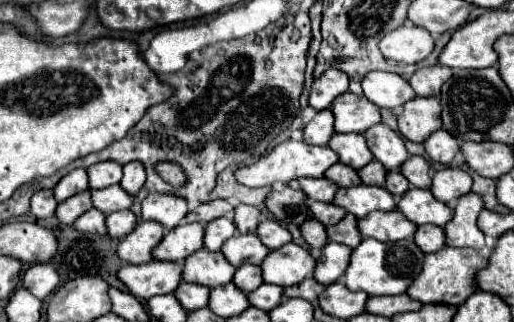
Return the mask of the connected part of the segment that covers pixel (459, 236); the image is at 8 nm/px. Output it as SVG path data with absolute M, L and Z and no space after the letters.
M469 193L457 199L453 207L453 219L443 227L447 247L471 247L483 249L483 233L477 227L477 215L483 209L479 195Z

